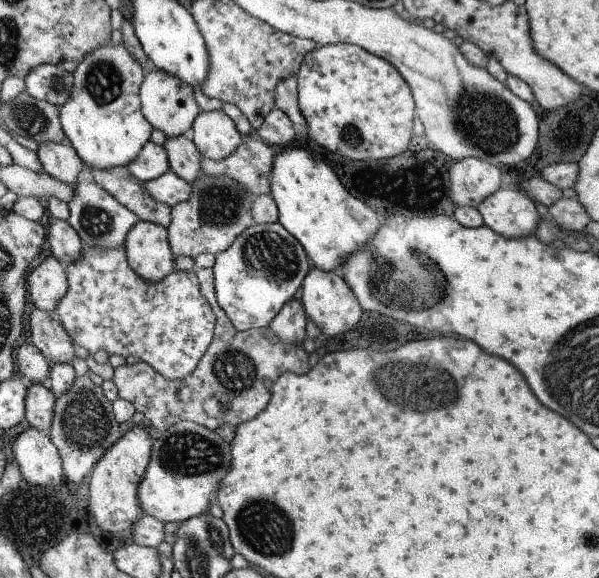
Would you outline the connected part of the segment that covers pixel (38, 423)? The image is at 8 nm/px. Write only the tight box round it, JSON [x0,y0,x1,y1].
[26,383,57,433]

